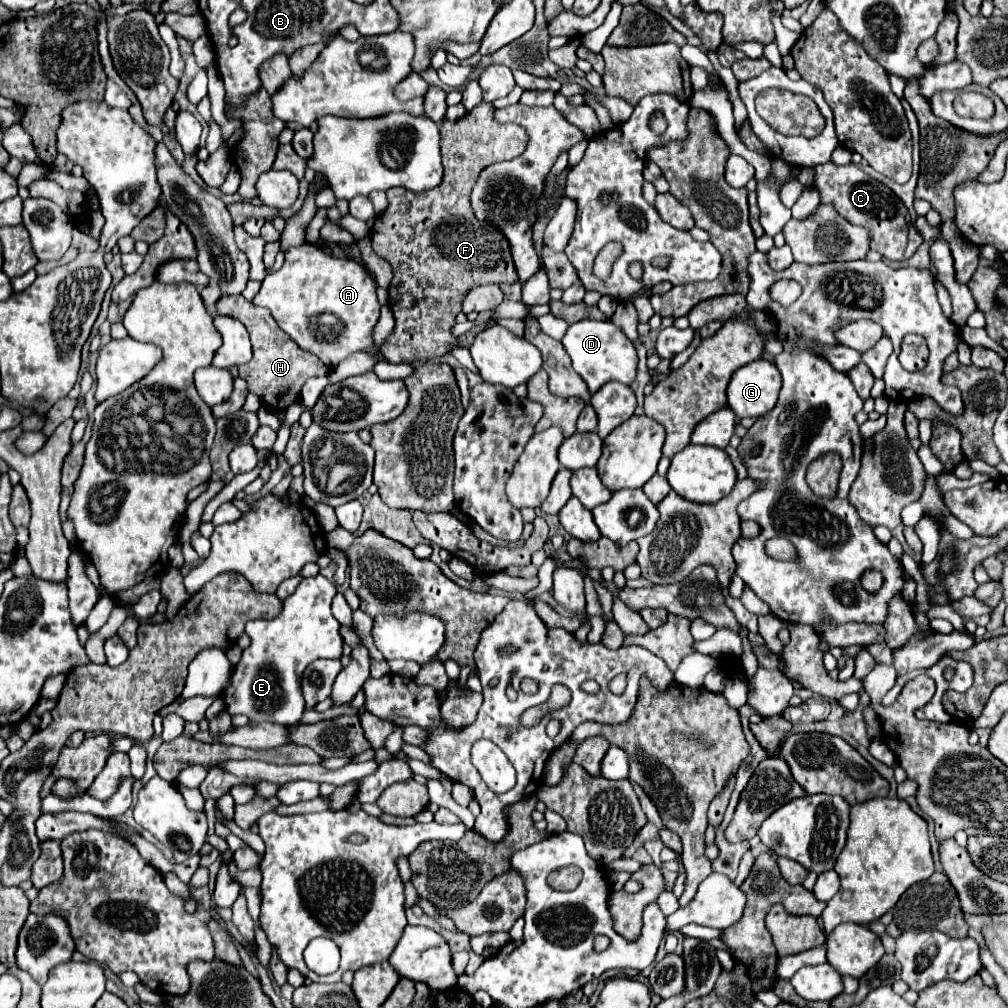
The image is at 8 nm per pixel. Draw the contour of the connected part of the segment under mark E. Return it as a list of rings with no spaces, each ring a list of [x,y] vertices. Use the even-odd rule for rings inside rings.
[[[322,574],[314,578],[304,578],[296,592],[284,600],[284,610],[280,616],[272,620],[250,620],[246,624],[246,634],[250,636],[250,646],[244,648],[240,662],[234,666],[232,678],[228,686],[224,688],[224,704],[226,712],[230,716],[244,714],[250,718],[250,722],[276,722],[284,726],[294,726],[300,724],[302,714],[304,714],[304,702],[302,702],[302,692],[300,692],[300,678],[304,668],[318,660],[318,658],[340,658],[342,656],[342,646],[344,640],[340,636],[340,622],[334,618],[330,604],[336,594],[336,586],[324,578]]]

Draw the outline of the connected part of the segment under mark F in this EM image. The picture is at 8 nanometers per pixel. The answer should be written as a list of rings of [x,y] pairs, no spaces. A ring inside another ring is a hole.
[[[480,102],[478,106],[474,106],[474,108],[472,108],[468,114],[464,114],[462,118],[458,118],[458,120],[454,120],[454,122],[444,120],[444,122],[442,122],[442,128],[440,128],[440,136],[442,136],[442,138],[440,138],[440,154],[442,154],[442,166],[444,166],[444,178],[442,178],[440,186],[436,186],[436,188],[432,188],[432,190],[426,190],[424,194],[416,194],[416,192],[412,192],[412,190],[408,192],[406,188],[390,188],[390,190],[386,192],[386,194],[388,194],[388,200],[390,200],[390,206],[388,206],[388,210],[386,210],[382,216],[376,218],[376,222],[374,222],[374,226],[372,226],[372,228],[374,228],[374,230],[372,230],[374,252],[376,252],[378,256],[382,256],[384,260],[388,260],[390,266],[392,266],[392,270],[394,270],[394,278],[392,278],[392,284],[390,284],[388,290],[390,290],[390,310],[392,310],[392,314],[394,314],[396,326],[394,326],[392,338],[388,338],[388,340],[382,344],[382,354],[384,354],[384,358],[386,358],[388,362],[392,362],[392,364],[414,362],[414,360],[430,360],[430,358],[436,358],[436,356],[444,356],[444,354],[448,352],[448,346],[450,346],[450,344],[456,344],[456,340],[454,340],[452,334],[450,334],[450,326],[454,324],[454,316],[460,312],[460,300],[462,300],[464,292],[470,290],[472,286],[490,284],[490,282],[494,282],[494,284],[500,284],[500,282],[514,284],[514,282],[518,282],[518,274],[516,274],[514,262],[512,262],[512,258],[510,258],[510,248],[508,248],[506,238],[504,238],[498,230],[494,230],[492,226],[488,226],[488,224],[484,224],[484,222],[478,222],[478,220],[474,218],[472,208],[470,208],[470,190],[472,190],[472,186],[476,184],[476,178],[478,178],[478,172],[480,172],[480,170],[484,170],[488,164],[500,162],[500,160],[512,160],[514,156],[518,156],[518,154],[526,148],[528,136],[526,136],[524,128],[520,128],[520,126],[516,126],[516,124],[498,124],[498,122],[494,120],[494,108],[492,108],[492,104]],[[400,228],[414,228],[414,236],[410,236],[410,240],[408,240],[408,236],[406,236],[406,238],[398,236],[394,230],[400,230]]]

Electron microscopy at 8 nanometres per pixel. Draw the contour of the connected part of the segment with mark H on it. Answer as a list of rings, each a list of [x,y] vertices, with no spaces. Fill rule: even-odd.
[[[222,296],[216,302],[216,312],[220,316],[232,316],[240,320],[246,330],[250,332],[250,342],[254,356],[250,362],[238,366],[240,378],[248,382],[248,390],[256,394],[264,406],[268,406],[274,412],[286,410],[290,404],[300,404],[300,390],[304,382],[312,376],[324,376],[328,374],[328,368],[310,352],[300,350],[296,342],[292,342],[274,322],[272,314],[268,310],[254,306],[252,302],[244,300],[244,296]]]

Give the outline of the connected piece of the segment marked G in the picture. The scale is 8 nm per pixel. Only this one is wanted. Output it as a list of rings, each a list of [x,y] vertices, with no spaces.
[[[758,358],[732,374],[728,406],[738,418],[760,418],[774,408],[782,378],[774,362]]]

